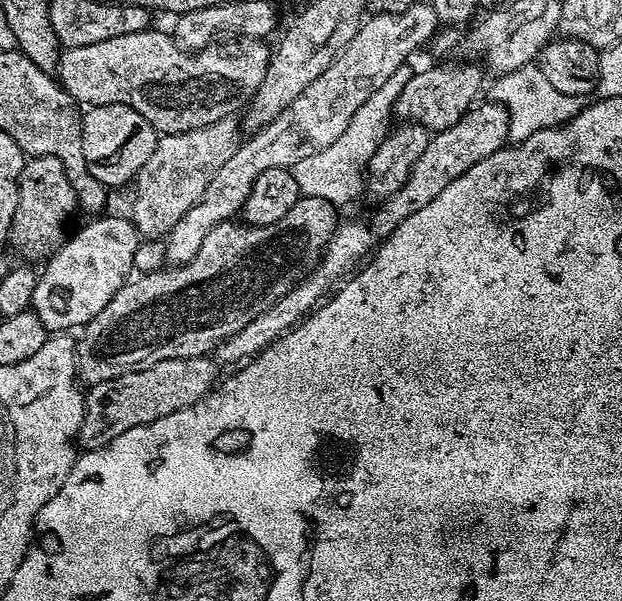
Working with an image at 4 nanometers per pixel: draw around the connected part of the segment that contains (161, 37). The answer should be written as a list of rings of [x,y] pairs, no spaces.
[[[148,29],[109,38],[94,45],[68,47],[60,52],[57,77],[60,86],[83,107],[130,104],[144,113],[151,101],[151,47],[176,47],[170,32]]]

